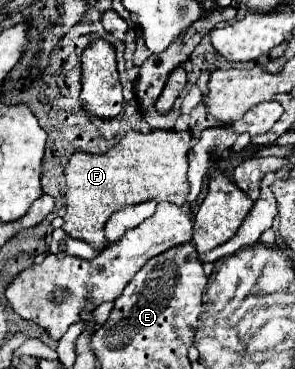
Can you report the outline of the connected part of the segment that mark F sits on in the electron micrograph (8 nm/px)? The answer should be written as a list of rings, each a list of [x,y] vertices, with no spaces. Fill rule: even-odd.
[[[130,130],[110,154],[74,152],[64,174],[68,182],[64,230],[70,238],[84,240],[96,250],[104,248],[104,224],[122,206],[134,206],[146,200],[166,200],[182,206],[186,202],[188,153],[192,147],[188,131],[150,130],[148,134]],[[132,136],[138,136],[136,140]]]

